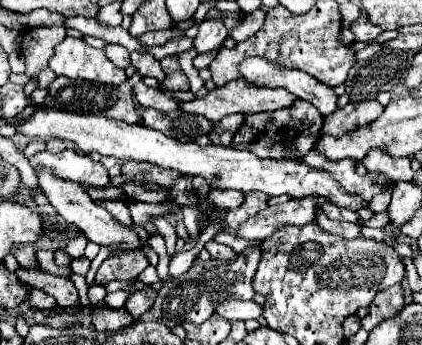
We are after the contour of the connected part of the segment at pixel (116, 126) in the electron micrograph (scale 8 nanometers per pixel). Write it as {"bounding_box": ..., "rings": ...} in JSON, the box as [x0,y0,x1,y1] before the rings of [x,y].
{"bounding_box":[16,109,364,209],"rings":[[[38,109],[30,119],[24,119],[16,123],[16,129],[28,137],[38,139],[68,139],[76,143],[84,153],[98,151],[100,155],[112,155],[120,161],[150,161],[154,165],[176,169],[182,175],[200,175],[208,181],[212,187],[212,181],[216,181],[216,189],[236,189],[242,193],[248,191],[262,191],[266,195],[290,195],[294,199],[306,197],[306,195],[320,195],[326,199],[332,199],[338,207],[346,209],[360,209],[364,201],[358,195],[346,193],[340,183],[336,183],[326,171],[318,171],[314,167],[308,167],[294,159],[260,159],[250,151],[240,151],[234,147],[200,147],[198,143],[180,143],[170,137],[166,137],[160,131],[148,129],[144,125],[130,125],[124,121],[114,121],[104,115],[78,115],[78,113],[64,113],[58,109]]]}

